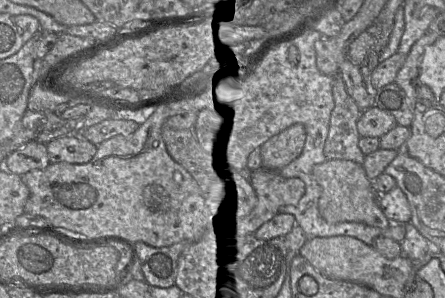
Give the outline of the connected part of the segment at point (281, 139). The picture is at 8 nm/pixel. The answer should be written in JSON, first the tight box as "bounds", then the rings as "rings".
{"bounds":[260,123,306,172],"rings":[[[301,123],[274,135],[260,147],[262,167],[279,172],[301,155],[305,140],[306,130]]]}

